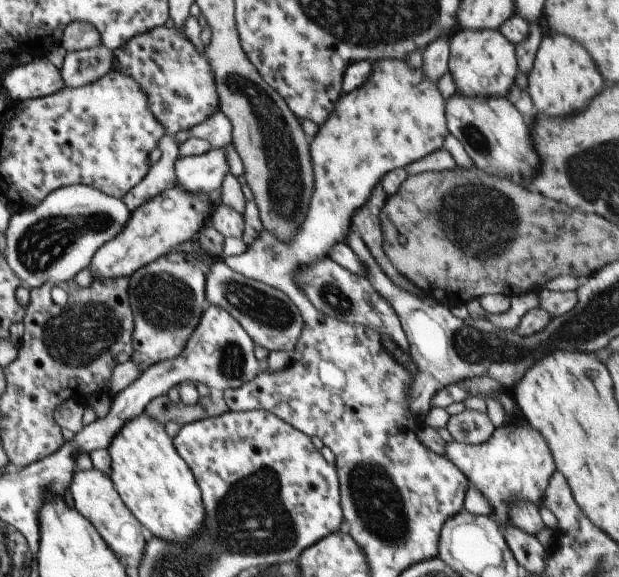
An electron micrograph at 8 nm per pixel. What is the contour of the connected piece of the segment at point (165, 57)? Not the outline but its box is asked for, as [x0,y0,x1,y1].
[111,27,219,134]

